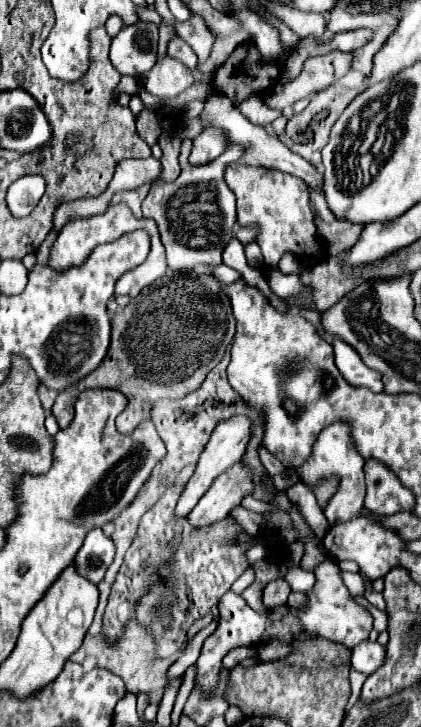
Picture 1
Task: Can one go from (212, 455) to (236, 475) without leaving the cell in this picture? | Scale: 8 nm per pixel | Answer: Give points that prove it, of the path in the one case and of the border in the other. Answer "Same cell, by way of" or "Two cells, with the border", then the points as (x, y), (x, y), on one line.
Two cells, with the border (186, 517), (205, 495), (205, 492), (209, 491), (215, 480), (219, 476), (224, 475), (231, 466), (241, 461)

